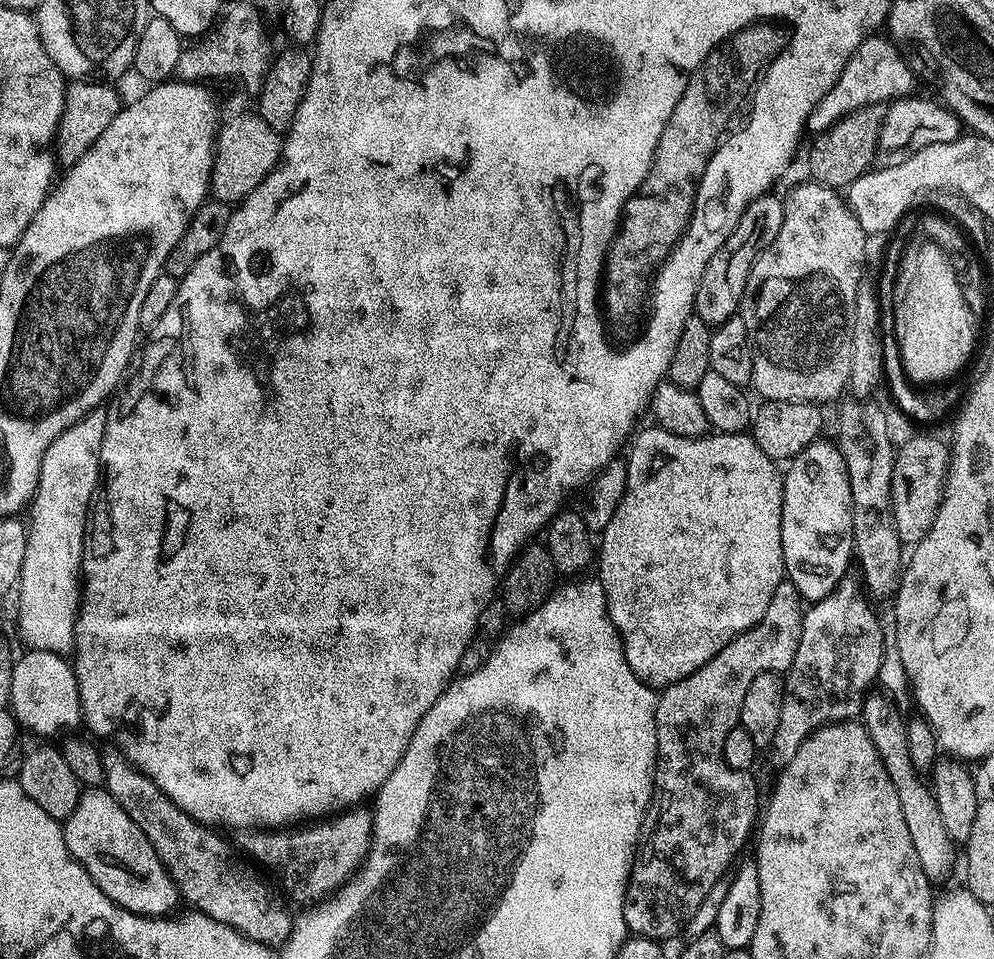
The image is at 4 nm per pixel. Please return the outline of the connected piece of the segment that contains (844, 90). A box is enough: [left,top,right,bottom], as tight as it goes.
[808,34,913,134]

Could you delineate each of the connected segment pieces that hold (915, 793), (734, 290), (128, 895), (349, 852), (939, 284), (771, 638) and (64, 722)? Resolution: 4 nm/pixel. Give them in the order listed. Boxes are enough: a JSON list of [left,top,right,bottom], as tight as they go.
[[862,690,958,882],[694,194,784,326],[63,787,178,916],[252,806,372,906],[894,239,978,386],[624,578,805,942],[10,650,81,736]]

